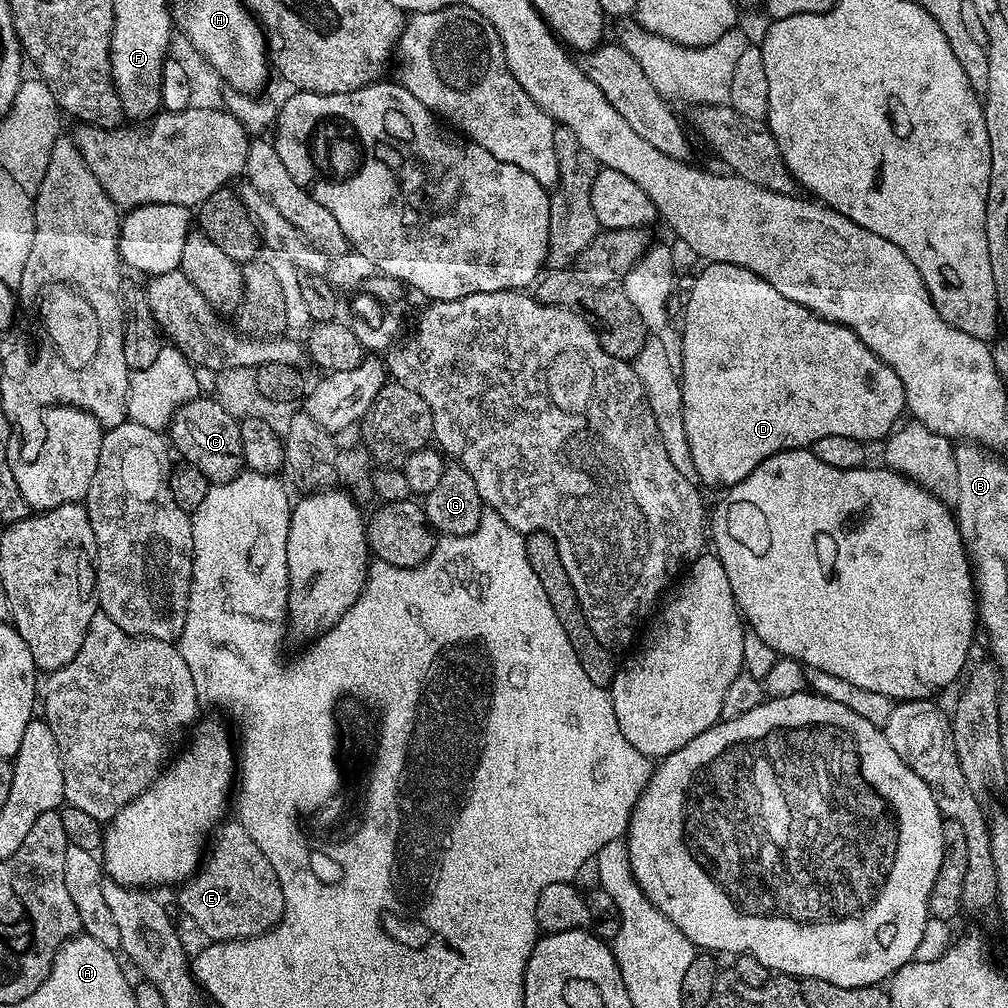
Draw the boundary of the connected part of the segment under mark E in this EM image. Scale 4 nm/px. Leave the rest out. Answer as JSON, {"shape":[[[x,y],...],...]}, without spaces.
{"shape":[[[224,822],[215,829],[216,837],[212,840],[212,849],[207,849],[202,863],[196,869],[196,875],[189,876],[179,885],[180,908],[196,923],[196,928],[209,941],[245,940],[251,936],[261,936],[270,932],[279,924],[284,916],[284,895],[278,882],[278,874],[274,874],[274,866],[258,850],[258,842],[250,838],[250,834],[238,822]]]}

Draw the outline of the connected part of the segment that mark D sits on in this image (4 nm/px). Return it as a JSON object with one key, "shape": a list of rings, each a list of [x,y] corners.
{"shape":[[[733,264],[703,265],[704,269],[696,276],[692,284],[692,293],[688,296],[688,309],[684,312],[684,328],[682,327],[682,370],[678,373],[682,390],[682,422],[686,422],[686,442],[690,442],[690,458],[694,460],[696,480],[705,489],[720,488],[727,490],[734,487],[742,478],[746,478],[766,458],[779,452],[795,448],[811,449],[818,438],[854,438],[861,442],[868,440],[883,441],[897,427],[900,415],[905,415],[904,387],[890,366],[886,366],[876,355],[861,342],[853,331],[840,324],[834,324],[815,316],[798,302],[790,302],[790,298],[782,298],[770,282],[762,282],[758,274],[750,274],[742,266]]]}

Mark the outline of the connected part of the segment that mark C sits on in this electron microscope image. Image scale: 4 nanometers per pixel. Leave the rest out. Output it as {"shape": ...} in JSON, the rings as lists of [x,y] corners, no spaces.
{"shape":[[[193,398],[185,400],[180,409],[170,418],[172,436],[170,444],[180,451],[179,459],[192,464],[212,484],[225,484],[245,471],[242,454],[240,420],[232,417],[214,398]]]}

